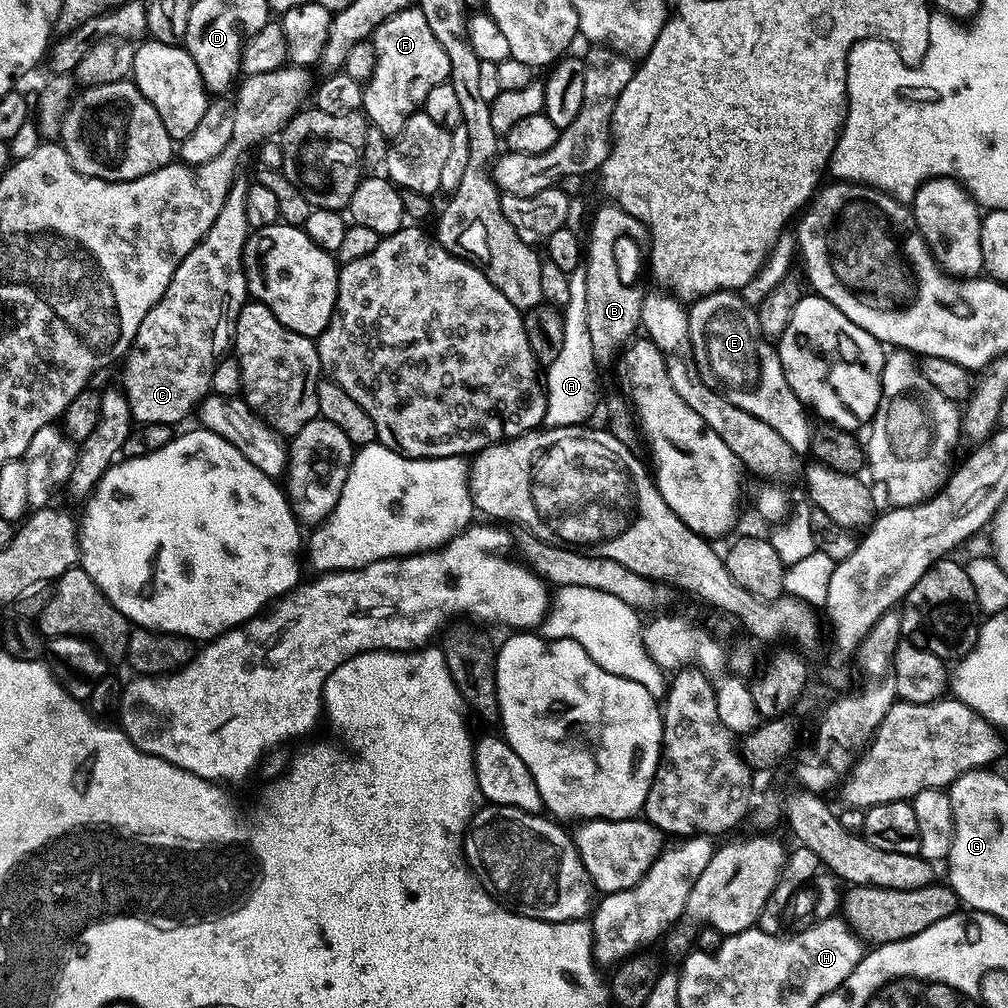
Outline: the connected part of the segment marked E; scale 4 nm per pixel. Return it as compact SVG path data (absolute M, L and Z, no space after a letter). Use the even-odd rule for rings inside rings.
M721 290L695 301L688 308L689 337L704 336L708 368L720 379L719 387L729 402L778 430L779 436L786 438L795 452L807 453L814 437L814 427L808 421L809 409L790 390L779 351L773 345L771 348L768 345L771 343L760 335L756 308L740 296L743 295L736 290Z

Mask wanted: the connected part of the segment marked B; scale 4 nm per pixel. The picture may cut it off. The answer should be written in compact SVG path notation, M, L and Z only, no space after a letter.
M615 206L600 209L592 220L592 237L586 240L586 305L593 352L601 365L608 364L616 351L623 349L637 335L641 327L641 293L636 293L630 285L624 284L625 277L620 270L616 240L627 232L641 231L642 225L626 210Z

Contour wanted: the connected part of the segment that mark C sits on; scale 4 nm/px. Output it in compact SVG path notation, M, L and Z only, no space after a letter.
M233 186L228 191L226 202L222 206L222 210L218 210L218 218L214 218L214 226L210 226L210 230L198 242L198 246L194 246L194 250L190 250L190 254L186 254L186 258L178 266L178 270L174 270L174 278L170 278L170 286L166 286L166 294L161 298L154 307L146 314L146 318L142 318L142 326L138 326L138 334L134 338L132 347L128 350L128 355L123 357L124 373L118 381L119 387L124 393L126 402L130 406L130 414L133 421L137 425L146 424L170 424L179 425L179 420L184 420L188 415L197 411L198 405L205 396L212 392L212 375L216 369L216 361L218 353L216 353L216 340L220 344L231 345L236 335L236 319L238 314L244 308L246 301L249 299L248 283L246 282L246 274L244 273L244 247L248 241L248 233L250 229L246 222L246 198L244 197L244 188Z

